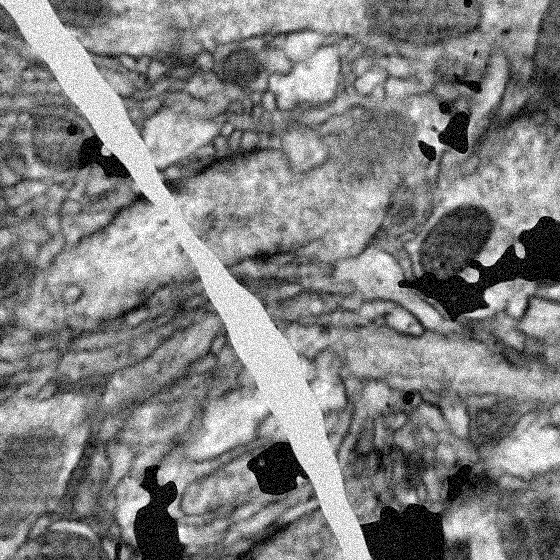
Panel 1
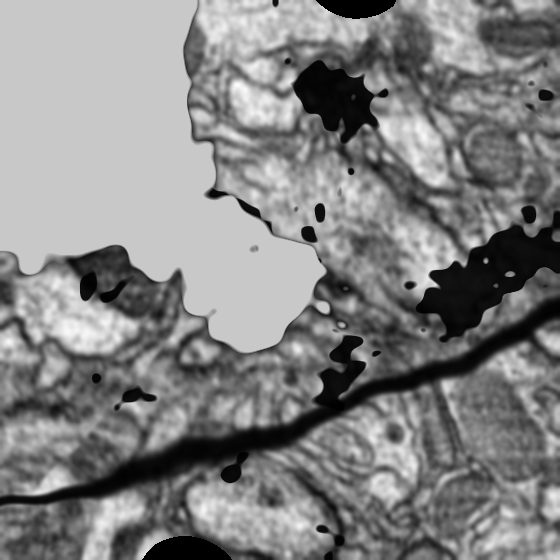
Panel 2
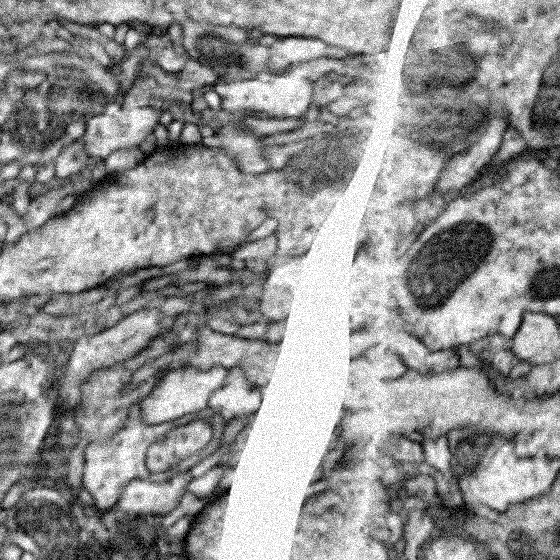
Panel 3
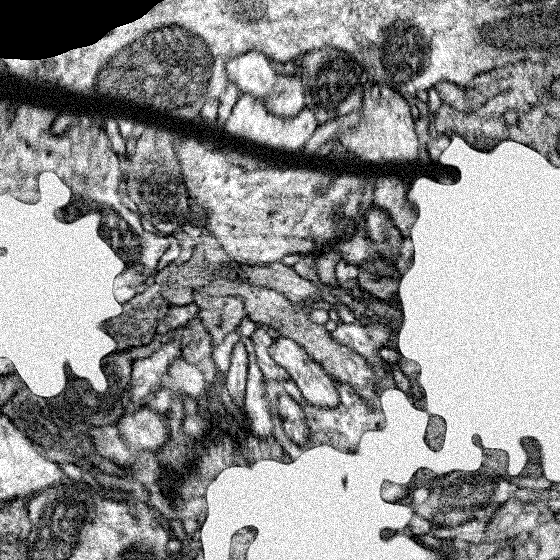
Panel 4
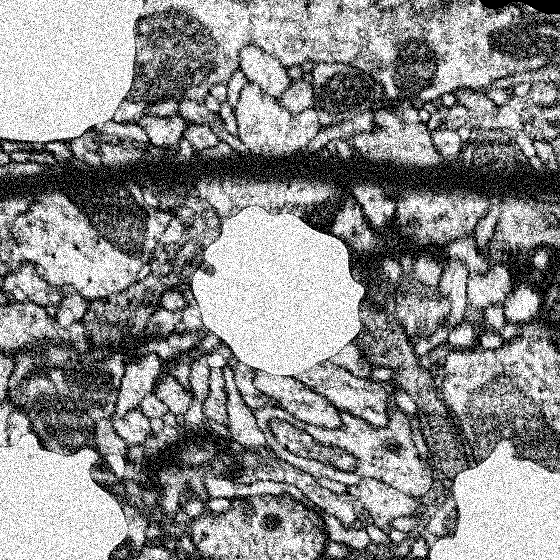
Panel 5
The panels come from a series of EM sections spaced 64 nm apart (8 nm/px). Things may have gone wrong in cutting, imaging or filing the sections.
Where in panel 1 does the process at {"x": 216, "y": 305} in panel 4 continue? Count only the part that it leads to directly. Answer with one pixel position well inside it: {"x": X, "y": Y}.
{"x": 376, "y": 275}

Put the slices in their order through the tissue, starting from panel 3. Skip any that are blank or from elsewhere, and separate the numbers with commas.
3, 1, 2, 5, 4

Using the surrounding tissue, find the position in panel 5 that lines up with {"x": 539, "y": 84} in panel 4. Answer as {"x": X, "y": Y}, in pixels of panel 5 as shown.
{"x": 559, "y": 87}

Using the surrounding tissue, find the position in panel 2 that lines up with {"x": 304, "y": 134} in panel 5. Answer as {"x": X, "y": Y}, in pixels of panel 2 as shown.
{"x": 291, "y": 113}

